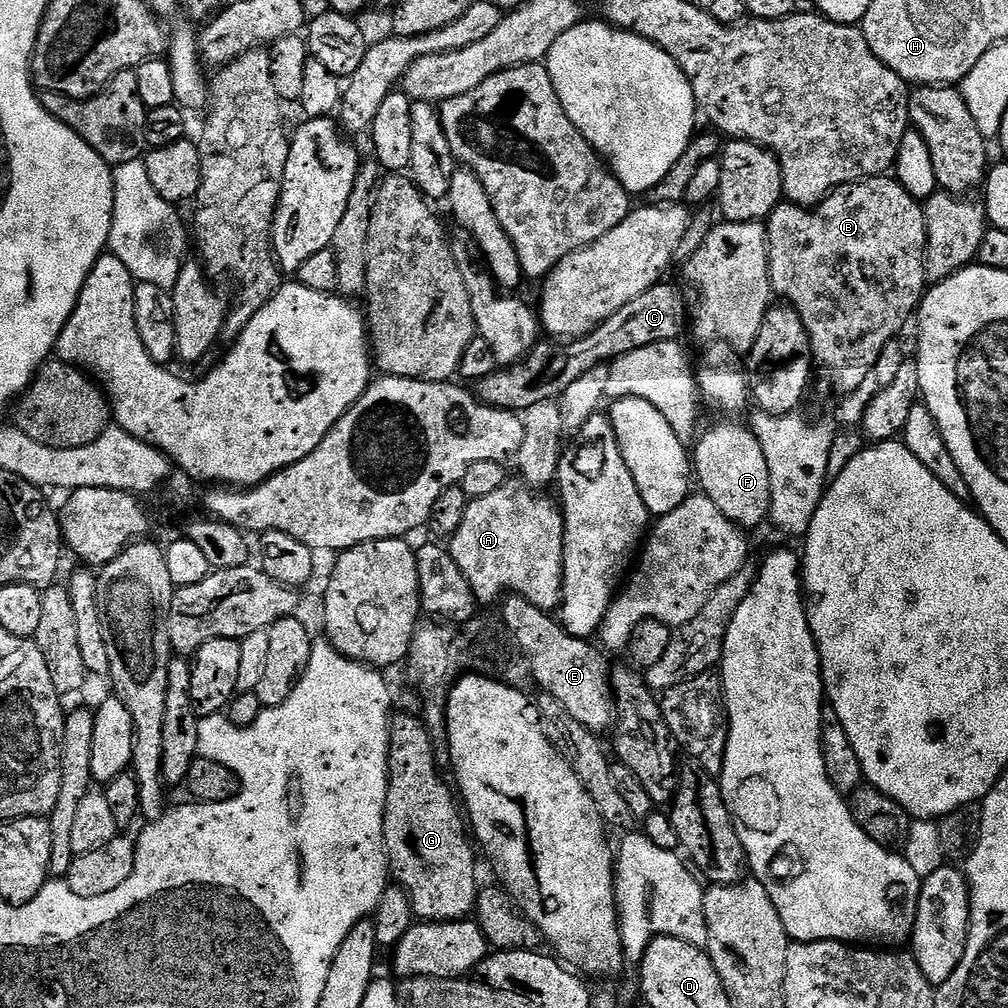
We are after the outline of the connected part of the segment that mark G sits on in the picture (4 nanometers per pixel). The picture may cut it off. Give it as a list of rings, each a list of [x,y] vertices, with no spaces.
[[[398,716],[391,721],[388,733],[388,793],[384,807],[384,846],[388,853],[390,876],[408,895],[413,917],[417,921],[447,924],[463,920],[473,915],[478,895],[476,856],[472,853],[474,844],[469,837],[469,841],[464,837],[466,824],[454,799],[453,789],[444,785],[436,769],[436,752],[432,749],[431,734],[424,729],[422,721],[412,716]]]

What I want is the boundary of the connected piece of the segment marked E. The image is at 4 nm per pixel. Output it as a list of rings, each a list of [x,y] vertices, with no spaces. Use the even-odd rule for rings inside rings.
[[[512,594],[504,602],[503,622],[522,654],[526,654],[539,691],[558,698],[558,702],[562,702],[562,706],[566,706],[568,713],[574,717],[574,722],[597,734],[604,734],[607,728],[609,731],[616,719],[609,657],[591,639],[583,640],[567,632],[555,615],[543,612],[525,596]]]

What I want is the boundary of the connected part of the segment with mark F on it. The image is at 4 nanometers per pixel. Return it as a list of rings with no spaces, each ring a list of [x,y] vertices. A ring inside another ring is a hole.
[[[742,422],[742,424],[716,424],[713,428],[706,428],[699,433],[694,444],[694,476],[695,479],[700,479],[699,491],[708,496],[710,502],[714,502],[714,506],[718,506],[718,510],[722,510],[722,514],[730,518],[730,522],[734,522],[739,528],[751,530],[760,523],[765,523],[771,510],[769,467],[766,466],[765,455],[762,454],[762,448],[749,425]]]

